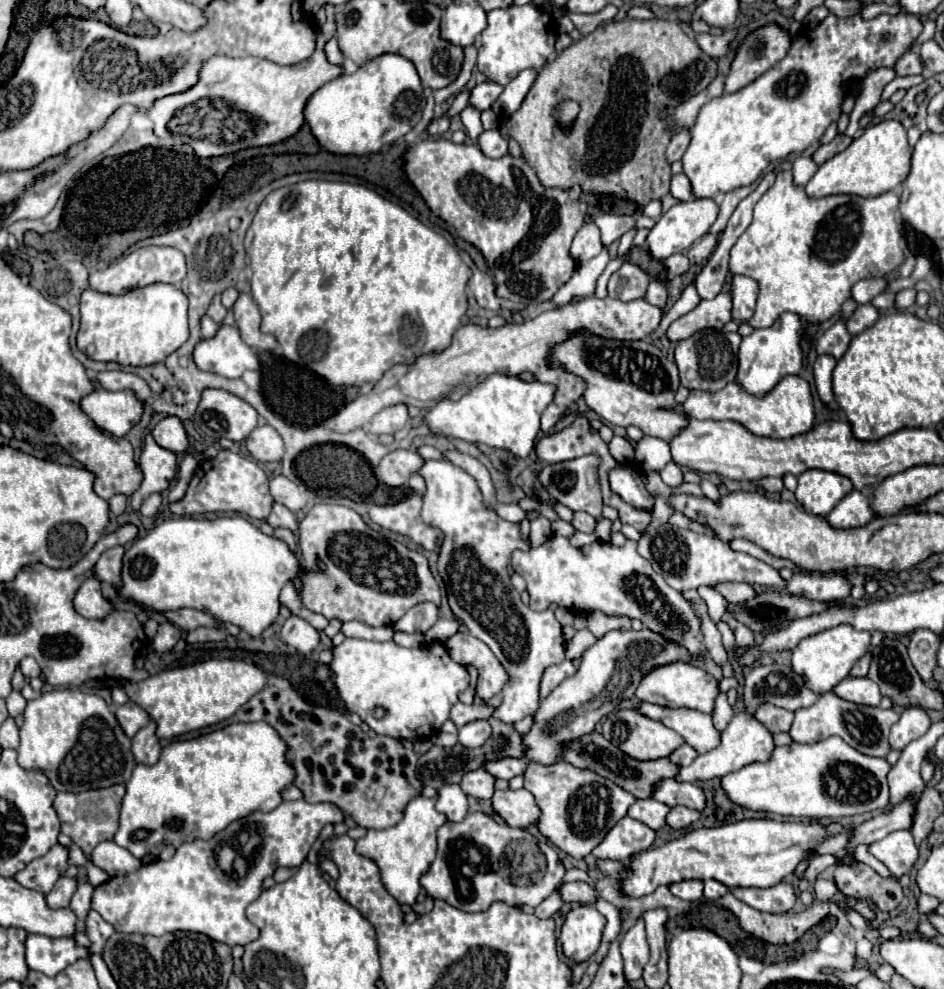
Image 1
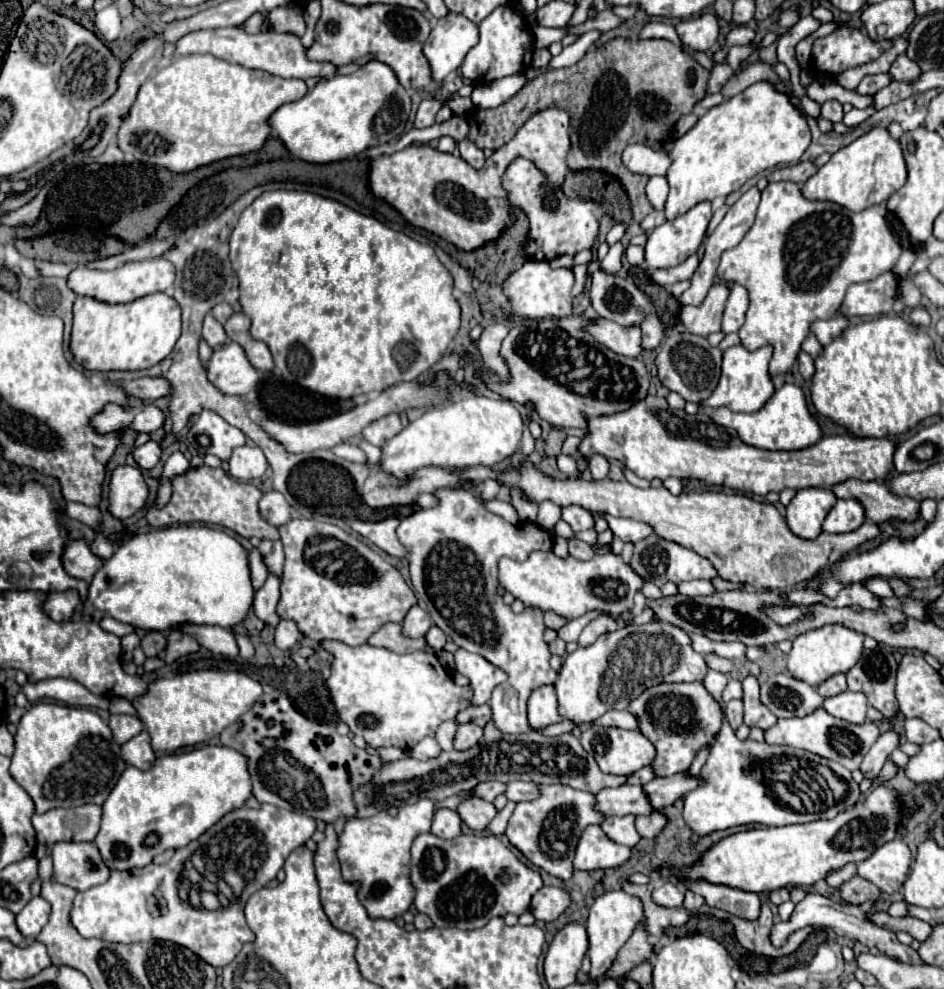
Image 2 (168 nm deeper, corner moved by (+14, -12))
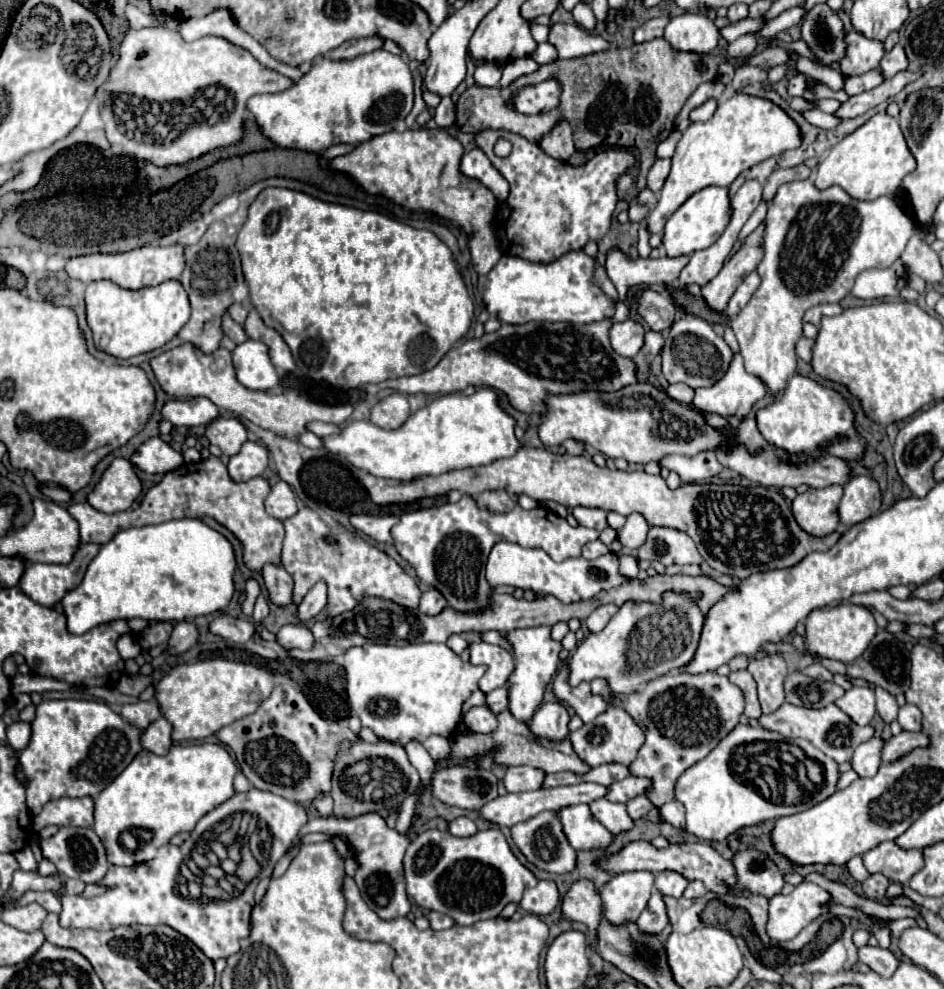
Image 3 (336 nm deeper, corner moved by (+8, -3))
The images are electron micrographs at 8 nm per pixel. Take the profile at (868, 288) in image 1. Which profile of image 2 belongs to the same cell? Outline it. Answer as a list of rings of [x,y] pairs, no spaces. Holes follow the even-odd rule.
[[[886,272],[876,280],[852,284],[846,292],[840,312],[844,316],[880,316],[892,314],[898,296],[898,280],[894,272]]]

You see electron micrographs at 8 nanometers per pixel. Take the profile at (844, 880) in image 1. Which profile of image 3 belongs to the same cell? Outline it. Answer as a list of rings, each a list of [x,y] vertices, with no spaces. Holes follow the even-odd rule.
[[[870,875],[864,883],[862,883],[862,889],[864,889],[864,895],[868,899],[874,899],[874,901],[882,901],[884,899],[884,891],[888,887],[888,879],[884,875]]]

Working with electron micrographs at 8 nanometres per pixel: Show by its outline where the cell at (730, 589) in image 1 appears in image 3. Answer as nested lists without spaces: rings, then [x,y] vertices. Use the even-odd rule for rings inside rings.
[[[670,565],[668,575],[702,575],[702,569],[698,565]]]

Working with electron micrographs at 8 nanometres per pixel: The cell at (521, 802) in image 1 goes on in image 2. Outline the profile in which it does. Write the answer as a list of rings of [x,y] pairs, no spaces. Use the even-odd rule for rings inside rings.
[[[464,796],[462,802],[458,804],[456,812],[460,814],[462,822],[468,824],[468,828],[478,830],[478,832],[484,830],[490,824],[490,820],[498,814],[496,808],[492,806],[492,802],[486,802],[478,796]]]

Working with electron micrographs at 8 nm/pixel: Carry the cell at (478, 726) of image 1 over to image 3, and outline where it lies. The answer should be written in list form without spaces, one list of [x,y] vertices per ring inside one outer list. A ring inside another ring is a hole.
[[[472,707],[466,715],[464,715],[464,723],[468,727],[468,731],[472,733],[492,733],[498,725],[496,715],[488,709],[488,707]]]

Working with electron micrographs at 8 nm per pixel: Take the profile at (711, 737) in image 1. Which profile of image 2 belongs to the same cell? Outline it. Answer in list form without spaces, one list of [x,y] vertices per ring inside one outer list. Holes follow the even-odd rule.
[[[608,710],[604,716],[600,716],[598,720],[594,720],[592,724],[600,724],[600,726],[616,726],[616,728],[626,728],[626,730],[638,730],[638,724],[634,720],[634,716],[630,716],[630,712],[626,710]]]

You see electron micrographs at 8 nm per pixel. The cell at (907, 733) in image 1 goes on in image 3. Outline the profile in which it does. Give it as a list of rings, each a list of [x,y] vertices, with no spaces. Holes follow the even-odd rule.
[[[872,737],[870,741],[862,743],[854,757],[852,757],[852,767],[860,777],[874,777],[880,769],[880,751],[884,747],[884,739],[882,737]]]

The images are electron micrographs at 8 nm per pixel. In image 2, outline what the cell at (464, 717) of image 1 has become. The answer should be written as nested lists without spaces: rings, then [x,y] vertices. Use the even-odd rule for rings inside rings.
[[[482,704],[482,706],[470,706],[466,710],[462,710],[454,720],[458,724],[466,724],[466,722],[474,722],[478,726],[486,726],[488,720],[492,718],[492,710],[488,704]]]

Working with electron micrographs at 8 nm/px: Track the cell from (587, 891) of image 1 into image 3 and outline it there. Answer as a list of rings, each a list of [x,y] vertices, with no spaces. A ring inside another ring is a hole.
[[[538,881],[536,887],[524,891],[520,909],[532,915],[548,915],[560,905],[560,893],[554,881]]]

